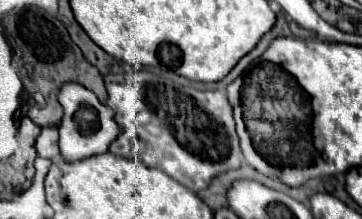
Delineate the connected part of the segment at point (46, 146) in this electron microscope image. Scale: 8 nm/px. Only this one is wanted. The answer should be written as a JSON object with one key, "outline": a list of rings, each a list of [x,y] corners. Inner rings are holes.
{"outline":[[[42,128],[38,140],[36,140],[36,150],[38,156],[42,158],[58,158],[60,150],[58,150],[58,128]]]}

